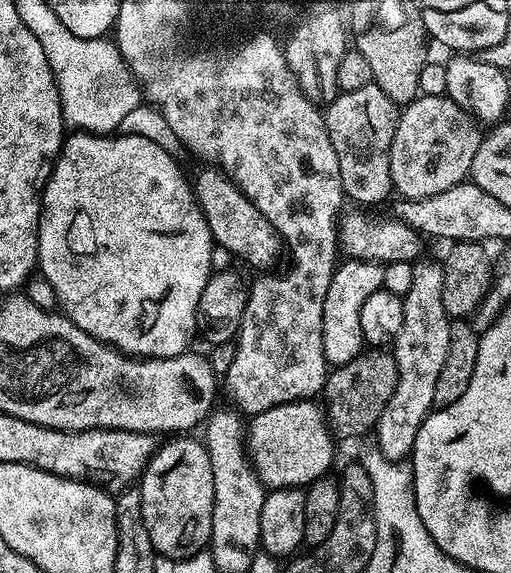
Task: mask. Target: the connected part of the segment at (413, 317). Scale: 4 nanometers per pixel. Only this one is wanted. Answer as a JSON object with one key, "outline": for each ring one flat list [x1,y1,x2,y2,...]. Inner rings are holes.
{"outline":[[417,259,413,263,414,279,410,290,406,290,402,297,402,330,398,330,394,341,397,388,374,429,380,442,379,453,397,462,411,457,414,438,418,438,422,422,433,411,434,382,438,382,442,362,446,362,446,350,450,350,450,317,446,314,446,306,442,306,444,266,439,259,424,259]]}

